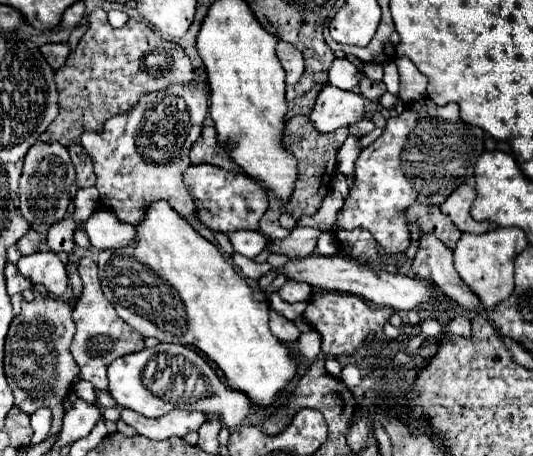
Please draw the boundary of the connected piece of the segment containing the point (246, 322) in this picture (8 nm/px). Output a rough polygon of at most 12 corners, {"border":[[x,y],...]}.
{"border":[[167,201],[101,251],[143,337],[271,405],[297,363],[261,297]]}

